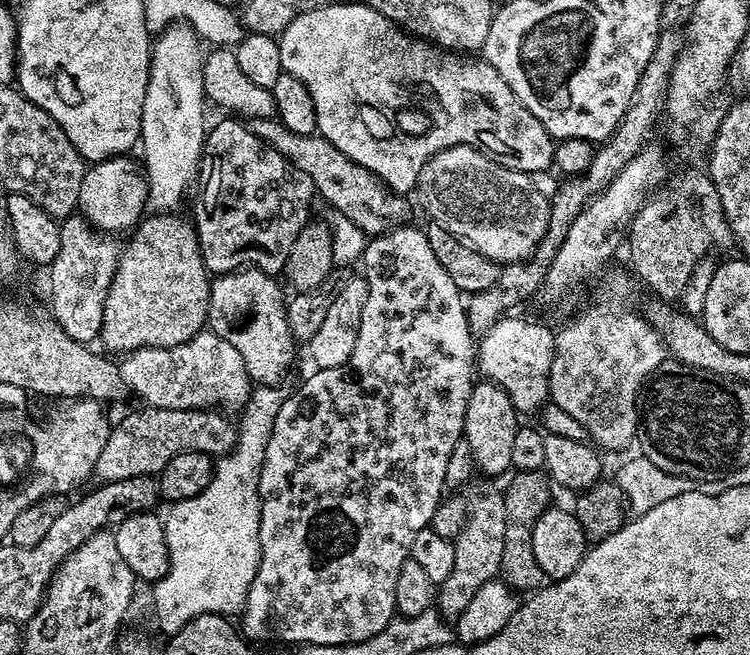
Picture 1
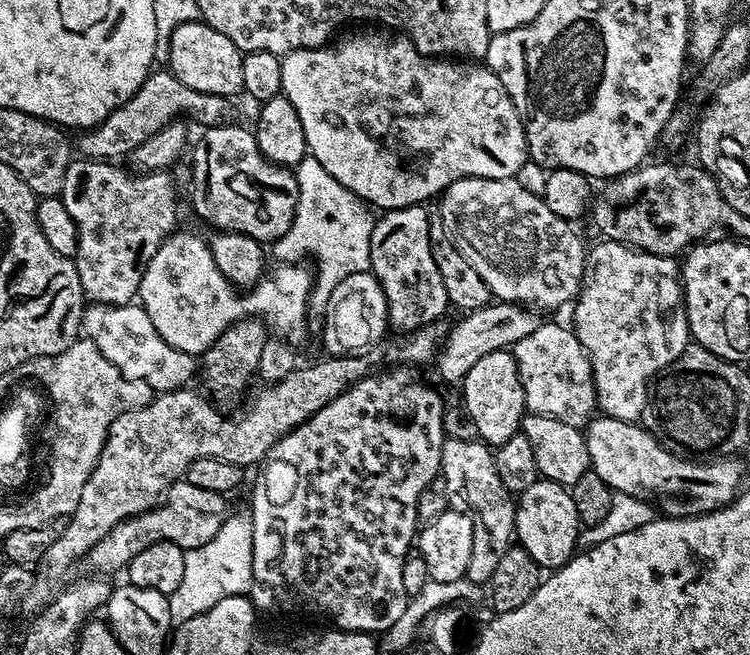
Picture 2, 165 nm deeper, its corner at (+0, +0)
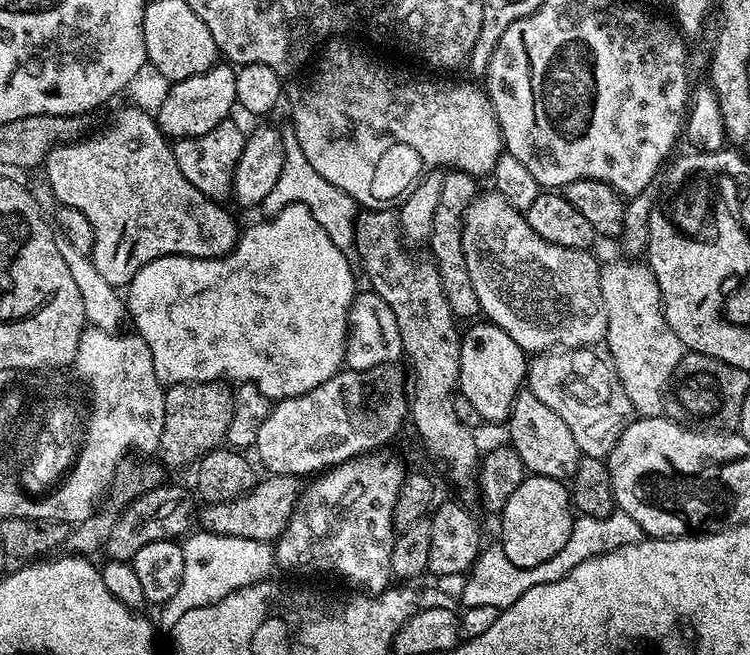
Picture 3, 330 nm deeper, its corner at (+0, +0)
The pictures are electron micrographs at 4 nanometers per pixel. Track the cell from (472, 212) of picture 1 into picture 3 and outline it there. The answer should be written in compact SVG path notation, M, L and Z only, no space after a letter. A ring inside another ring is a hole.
M496 190L477 195L476 200L464 212L464 225L462 226L462 254L466 258L466 270L470 270L470 282L474 282L474 294L478 294L481 313L489 316L491 323L497 328L501 328L504 335L512 339L514 344L520 348L524 354L543 354L553 350L567 350L569 348L586 348L596 346L604 340L608 319L606 310L602 302L602 290L600 289L601 265L596 264L596 260L591 256L588 248L567 248L546 242L534 230L530 230L525 213L516 209L510 204L506 197L501 196Z

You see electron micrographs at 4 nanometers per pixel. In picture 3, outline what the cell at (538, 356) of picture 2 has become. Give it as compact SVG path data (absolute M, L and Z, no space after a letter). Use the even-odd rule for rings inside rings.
M595 347L569 348L567 350L553 350L543 354L536 354L528 360L528 374L526 388L541 402L550 406L566 427L570 434L574 434L574 442L578 442L578 450L581 456L604 460L616 444L621 432L624 431L633 415L630 398L626 398L626 390L622 390L622 382L615 367L610 363L607 355L596 353Z

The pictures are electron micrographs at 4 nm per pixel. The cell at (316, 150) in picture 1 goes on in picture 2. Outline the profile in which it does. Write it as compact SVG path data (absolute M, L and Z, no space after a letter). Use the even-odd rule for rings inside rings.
M153 70L131 98L118 106L118 110L110 113L101 124L95 124L79 133L78 152L81 157L89 160L116 162L121 159L119 156L131 157L135 148L146 142L146 138L158 134L158 130L162 130L177 118L184 118L180 116L189 116L194 123L201 124L201 129L204 130L233 123L232 104L229 97L202 94L198 90L190 90L190 86L182 86L182 82L178 82L172 72Z

